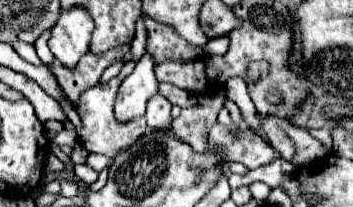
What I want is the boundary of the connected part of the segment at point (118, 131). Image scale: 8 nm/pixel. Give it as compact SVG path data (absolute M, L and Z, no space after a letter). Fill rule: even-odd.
M126 62L120 70L120 74L116 78L112 78L110 82L106 84L98 84L90 90L86 90L78 102L74 102L76 110L78 110L78 116L82 120L82 130L76 130L78 138L80 138L80 144L86 148L86 150L92 150L96 154L104 154L108 158L114 158L114 154L126 150L126 146L132 146L134 140L142 138L144 134L148 134L149 129L144 116L133 119L127 123L120 123L114 118L114 98L116 98L116 92L120 88L120 82L132 74L134 70L134 62Z

